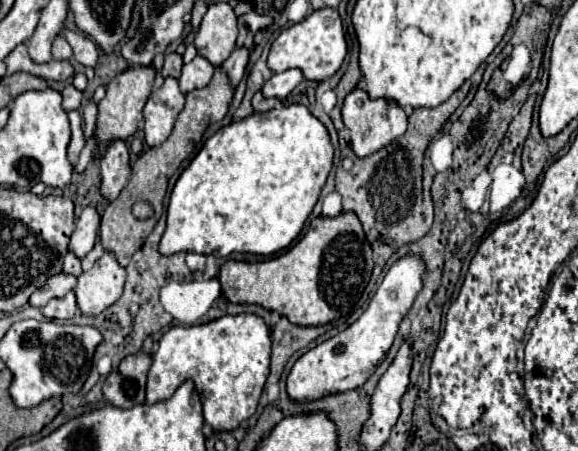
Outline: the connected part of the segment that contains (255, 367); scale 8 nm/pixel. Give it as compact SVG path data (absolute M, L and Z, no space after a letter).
M225 315L203 325L171 327L163 333L153 353L145 403L153 405L169 399L183 381L191 379L203 403L205 423L209 423L213 431L233 431L257 409L269 373L269 357L271 333L257 315Z

